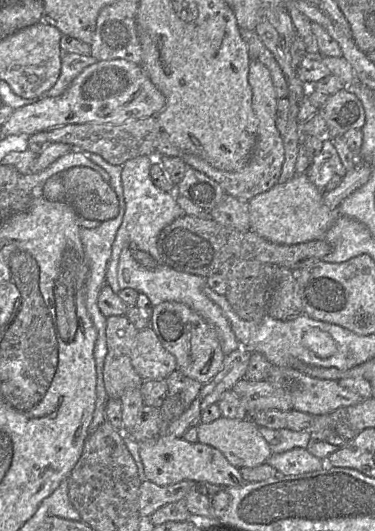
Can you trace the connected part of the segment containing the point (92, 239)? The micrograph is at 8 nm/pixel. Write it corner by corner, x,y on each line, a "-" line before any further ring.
87,153
90,160
97,165
99,165
102,169
104,169
108,175
110,176
109,184
116,193
119,202
119,211
118,215
110,219
108,221
103,221
101,224
94,229
82,228
80,229
80,238
83,244
85,256
87,259
87,263
89,266
89,274
86,281
86,308
88,314
90,315
93,324
97,330
97,340
94,347
94,358
95,358
95,366
96,366
96,405
93,413
92,421
88,428
88,434
93,433
96,429
106,420
106,405
107,397
104,380
103,380
103,367
105,362
105,357
107,355
107,339
106,339
106,317
101,313
98,307
98,297
106,284
106,272
110,257
112,255
112,245
114,243
117,231
123,221
123,217
125,215
125,200
123,196
123,186
121,180
122,173
122,165
112,165
105,161
100,155
95,153

